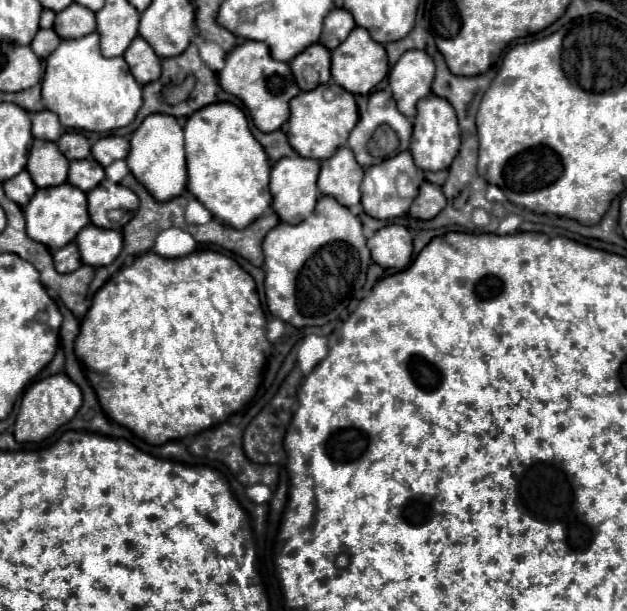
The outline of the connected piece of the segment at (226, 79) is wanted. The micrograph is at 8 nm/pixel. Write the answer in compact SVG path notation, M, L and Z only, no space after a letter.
M245 40L243 44L235 46L227 54L225 66L217 72L217 78L225 92L237 96L245 104L253 124L261 132L279 130L283 122L289 118L289 100L301 92L295 84L289 64L273 60L269 54L269 46L265 42L255 40Z

